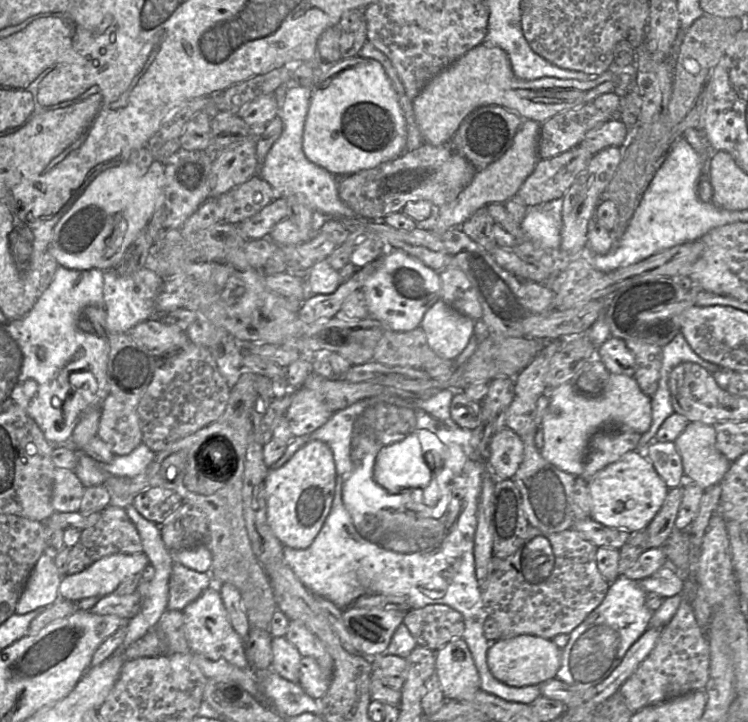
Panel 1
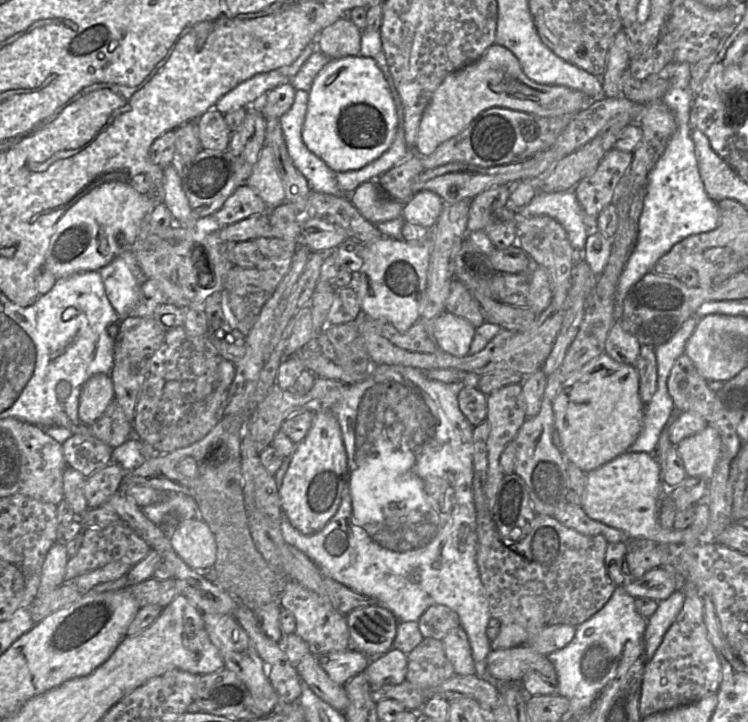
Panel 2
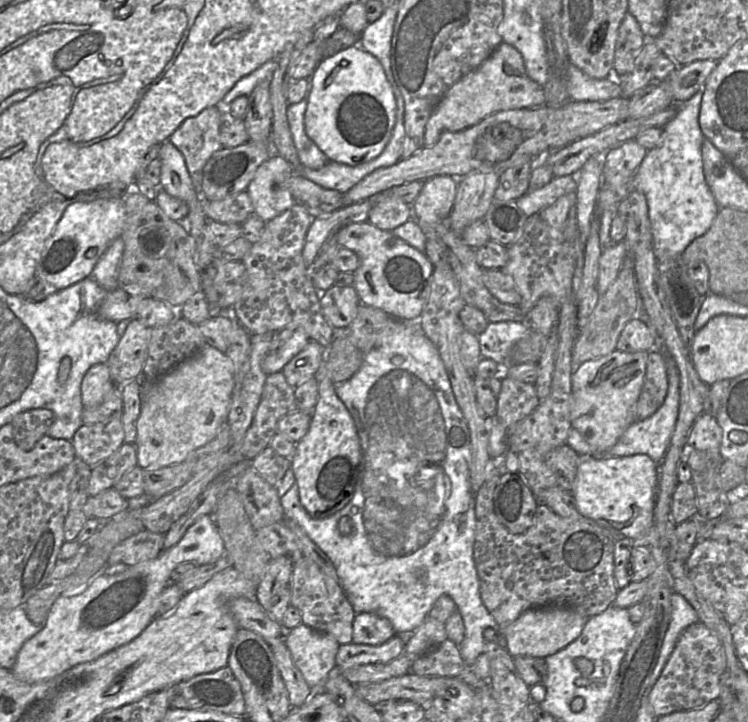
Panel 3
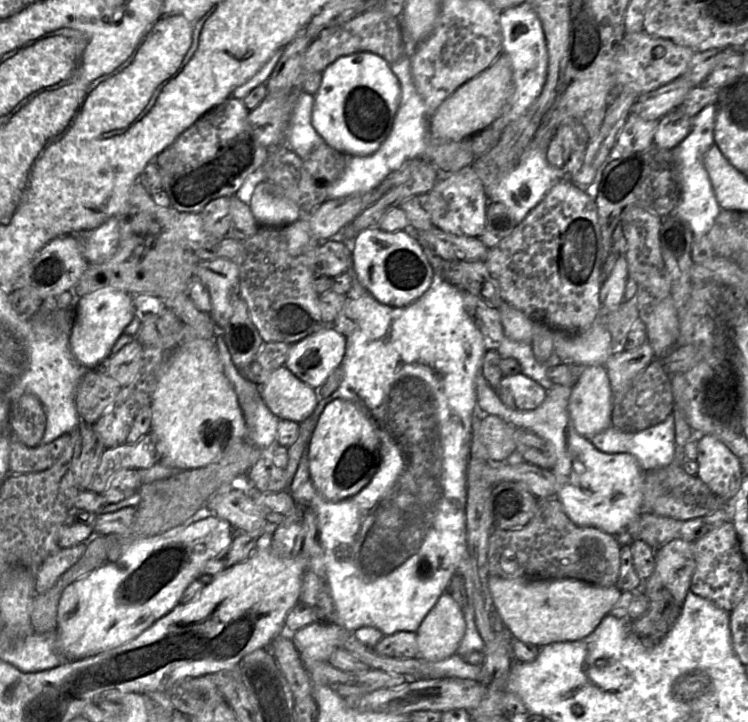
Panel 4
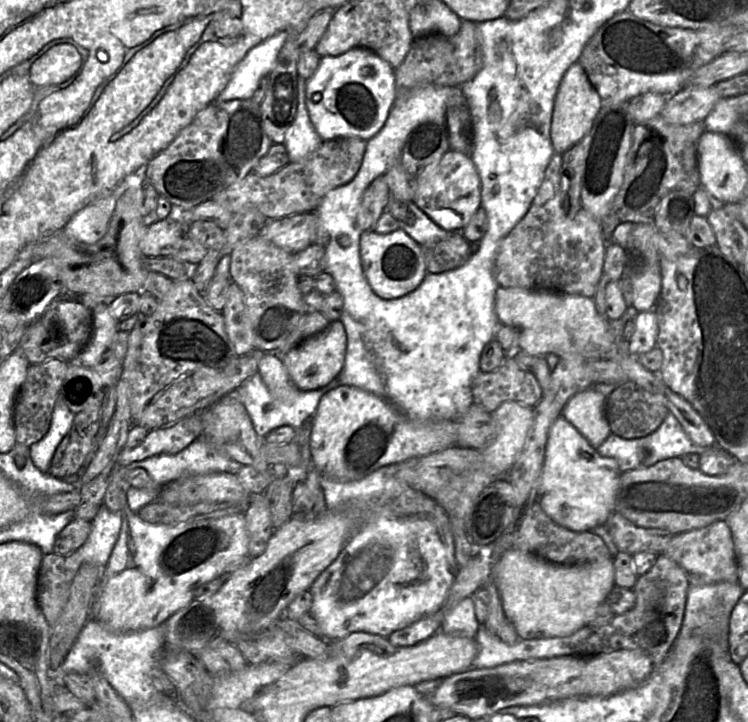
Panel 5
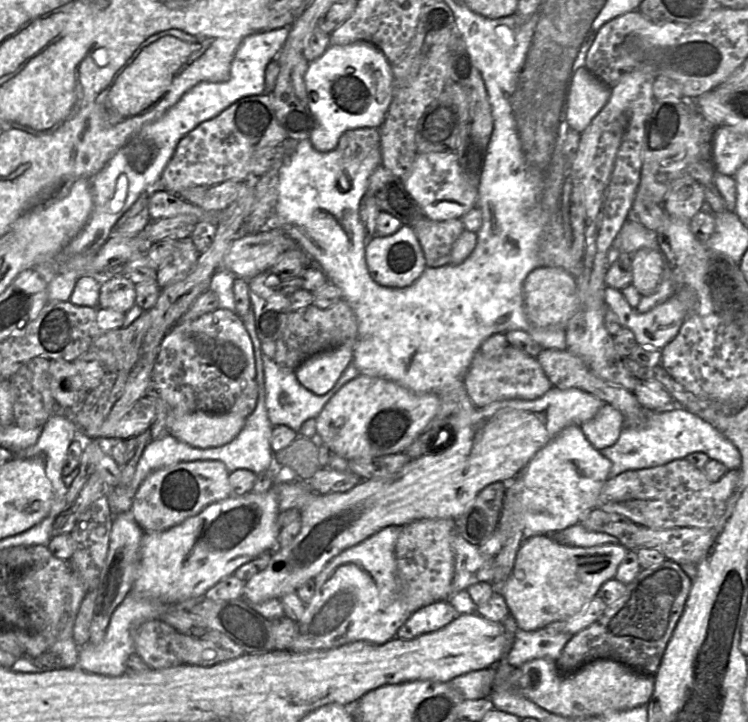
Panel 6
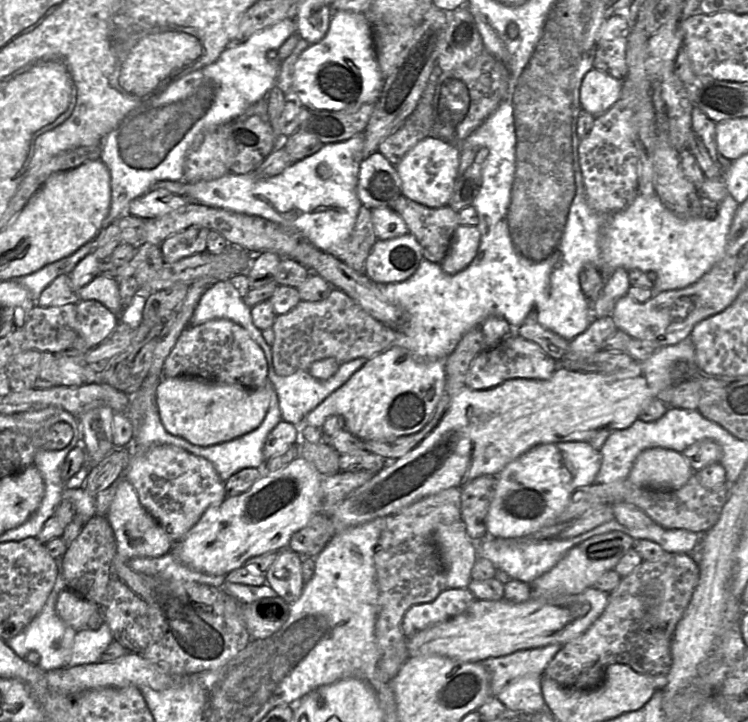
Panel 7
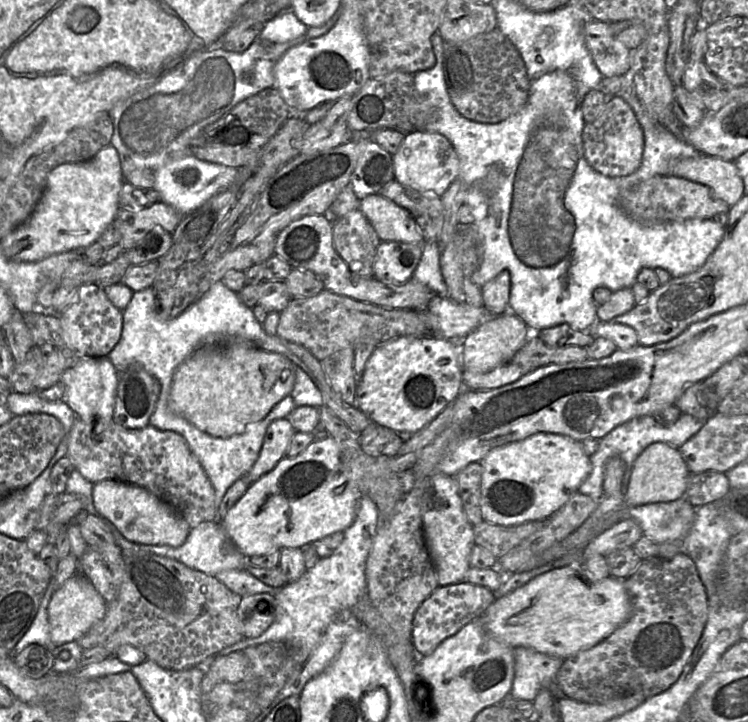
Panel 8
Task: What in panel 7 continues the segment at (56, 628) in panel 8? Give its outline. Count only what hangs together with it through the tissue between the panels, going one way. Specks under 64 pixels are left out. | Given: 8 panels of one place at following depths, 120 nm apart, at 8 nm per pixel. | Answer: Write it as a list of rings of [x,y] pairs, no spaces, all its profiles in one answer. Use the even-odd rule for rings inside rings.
[[[67,588],[61,591],[56,601],[56,612],[62,621],[74,630],[87,629],[89,620],[100,607]]]

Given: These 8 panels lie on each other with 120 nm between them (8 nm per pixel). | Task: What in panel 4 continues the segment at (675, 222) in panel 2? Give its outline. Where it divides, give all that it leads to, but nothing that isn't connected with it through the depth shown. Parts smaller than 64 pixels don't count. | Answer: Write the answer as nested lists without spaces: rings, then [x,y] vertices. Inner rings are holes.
[[[708,105],[692,117],[690,133],[672,149],[674,168],[680,187],[680,198],[672,214],[685,220],[691,227],[694,237],[707,235],[722,211],[719,206],[707,170],[704,166],[704,156],[707,150],[715,144],[714,127],[716,106]]]

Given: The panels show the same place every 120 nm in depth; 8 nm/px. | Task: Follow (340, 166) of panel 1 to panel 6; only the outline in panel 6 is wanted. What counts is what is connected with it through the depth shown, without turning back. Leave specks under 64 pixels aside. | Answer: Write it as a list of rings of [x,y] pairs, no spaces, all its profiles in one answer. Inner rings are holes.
[[[370,43],[329,45],[319,58],[308,63],[305,86],[307,106],[317,121],[310,142],[316,150],[330,152],[345,131],[380,128],[383,124],[392,101],[392,68],[384,54]]]

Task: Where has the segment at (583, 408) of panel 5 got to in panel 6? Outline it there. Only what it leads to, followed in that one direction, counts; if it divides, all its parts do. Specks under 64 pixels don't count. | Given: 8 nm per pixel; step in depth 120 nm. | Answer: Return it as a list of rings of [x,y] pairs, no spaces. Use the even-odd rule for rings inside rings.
[[[605,403],[592,419],[580,426],[590,443],[596,449],[602,450],[618,439],[623,429],[624,416],[612,404]]]

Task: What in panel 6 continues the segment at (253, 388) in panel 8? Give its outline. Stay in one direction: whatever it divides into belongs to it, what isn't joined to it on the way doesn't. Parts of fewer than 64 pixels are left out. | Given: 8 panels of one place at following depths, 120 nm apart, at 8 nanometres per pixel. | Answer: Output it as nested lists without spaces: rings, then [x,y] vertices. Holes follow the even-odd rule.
[[[170,407],[170,414],[167,418],[167,429],[168,433],[176,439],[195,448],[206,449],[223,446],[231,442],[241,432],[245,423],[246,417],[236,413],[207,413],[197,411],[180,417],[172,417]]]

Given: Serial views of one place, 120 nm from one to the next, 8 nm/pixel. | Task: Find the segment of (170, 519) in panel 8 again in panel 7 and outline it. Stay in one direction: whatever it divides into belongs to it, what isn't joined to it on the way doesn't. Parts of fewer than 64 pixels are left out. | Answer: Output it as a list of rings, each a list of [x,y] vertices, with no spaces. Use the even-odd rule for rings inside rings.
[[[126,479],[119,482],[106,516],[113,530],[116,553],[127,562],[139,557],[165,556],[175,545],[162,526],[141,505],[136,490]]]

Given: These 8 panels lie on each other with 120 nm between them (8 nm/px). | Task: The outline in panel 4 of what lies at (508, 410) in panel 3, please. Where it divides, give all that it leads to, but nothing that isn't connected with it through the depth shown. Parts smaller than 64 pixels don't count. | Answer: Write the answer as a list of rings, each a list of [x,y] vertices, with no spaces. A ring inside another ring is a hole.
[[[522,373],[502,376],[498,388],[511,392],[515,409],[520,411],[536,409],[546,396],[546,389],[543,386]]]

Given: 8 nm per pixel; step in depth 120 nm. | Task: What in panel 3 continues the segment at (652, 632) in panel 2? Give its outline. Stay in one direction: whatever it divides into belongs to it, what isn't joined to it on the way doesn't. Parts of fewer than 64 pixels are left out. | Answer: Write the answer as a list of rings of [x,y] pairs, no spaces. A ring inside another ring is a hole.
[[[674,592],[671,596],[672,616],[660,651],[658,662],[652,675],[660,677],[682,632],[690,625],[700,621],[697,612],[680,594]]]

